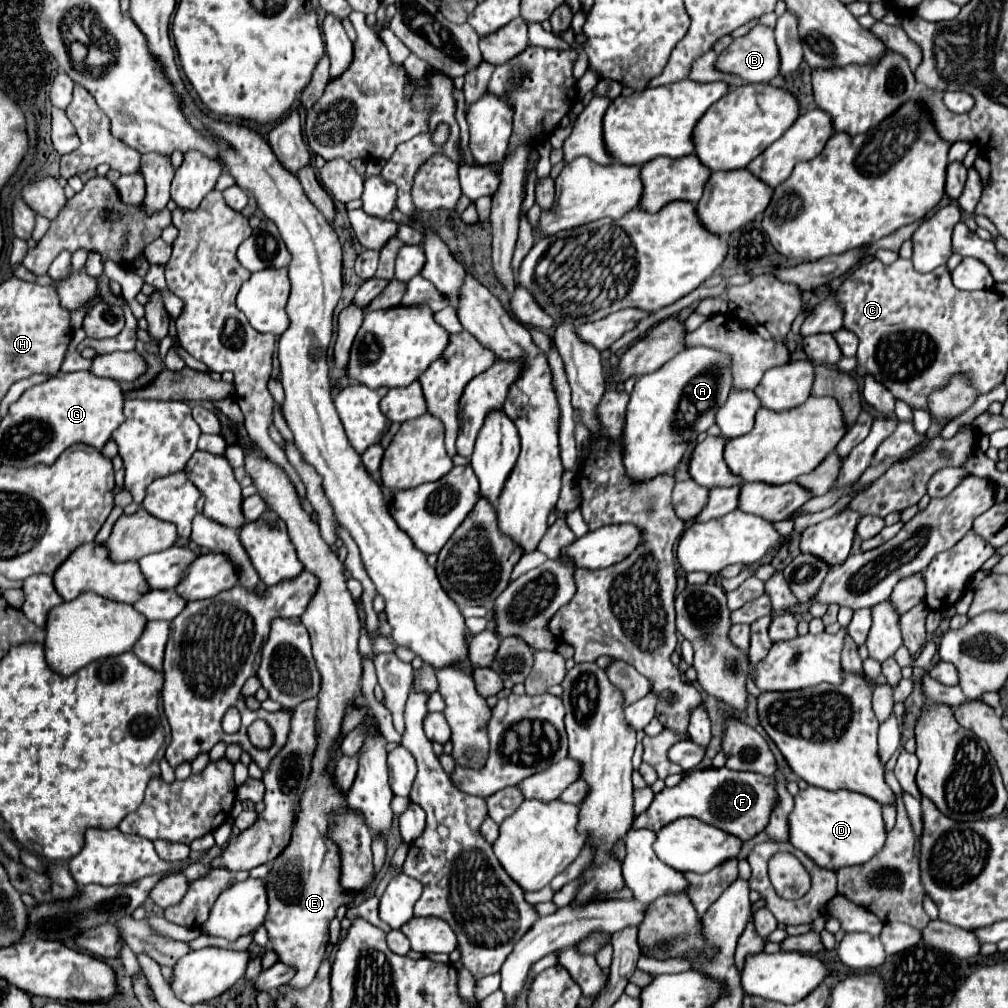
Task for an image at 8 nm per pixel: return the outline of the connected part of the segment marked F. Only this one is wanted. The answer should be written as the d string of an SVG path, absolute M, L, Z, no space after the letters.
M727 767L697 769L687 773L679 785L665 787L661 793L657 793L649 809L639 817L635 817L633 829L645 827L657 831L679 817L695 817L707 825L725 829L725 833L739 837L741 841L749 841L767 827L773 805L775 805L773 777L763 777L759 773L749 771L731 771Z

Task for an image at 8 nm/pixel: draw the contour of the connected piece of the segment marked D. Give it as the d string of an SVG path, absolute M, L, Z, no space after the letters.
M811 785L795 795L795 809L789 813L787 841L821 869L835 871L849 865L861 865L881 851L885 837L881 805L871 797L847 789L827 791Z

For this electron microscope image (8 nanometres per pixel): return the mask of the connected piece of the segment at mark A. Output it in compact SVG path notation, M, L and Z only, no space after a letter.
M691 347L667 361L655 373L637 379L625 417L623 449L625 469L635 481L653 479L659 473L673 473L689 443L715 423L719 405L727 401L731 385L731 357L707 347Z

